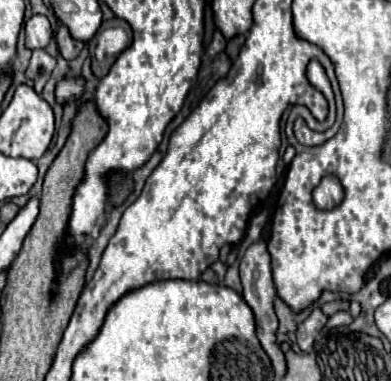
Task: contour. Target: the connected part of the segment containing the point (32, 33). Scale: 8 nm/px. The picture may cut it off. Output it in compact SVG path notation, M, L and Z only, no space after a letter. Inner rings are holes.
M31 16L25 24L25 44L27 48L35 50L35 48L45 48L53 38L53 30L51 24L45 16Z

